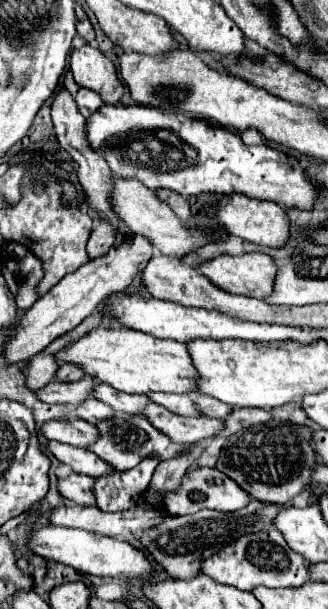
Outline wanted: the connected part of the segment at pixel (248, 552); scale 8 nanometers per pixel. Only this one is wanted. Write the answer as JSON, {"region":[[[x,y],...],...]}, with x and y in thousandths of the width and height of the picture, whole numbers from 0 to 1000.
{"region":[[[835,867],[707,887],[701,893],[677,897],[659,910],[628,916],[610,926],[610,936],[665,959],[695,959],[756,972],[793,959],[817,966],[902,966],[945,952],[945,939],[927,916],[909,913],[896,903],[884,903],[860,877],[848,877],[848,870]]]}

